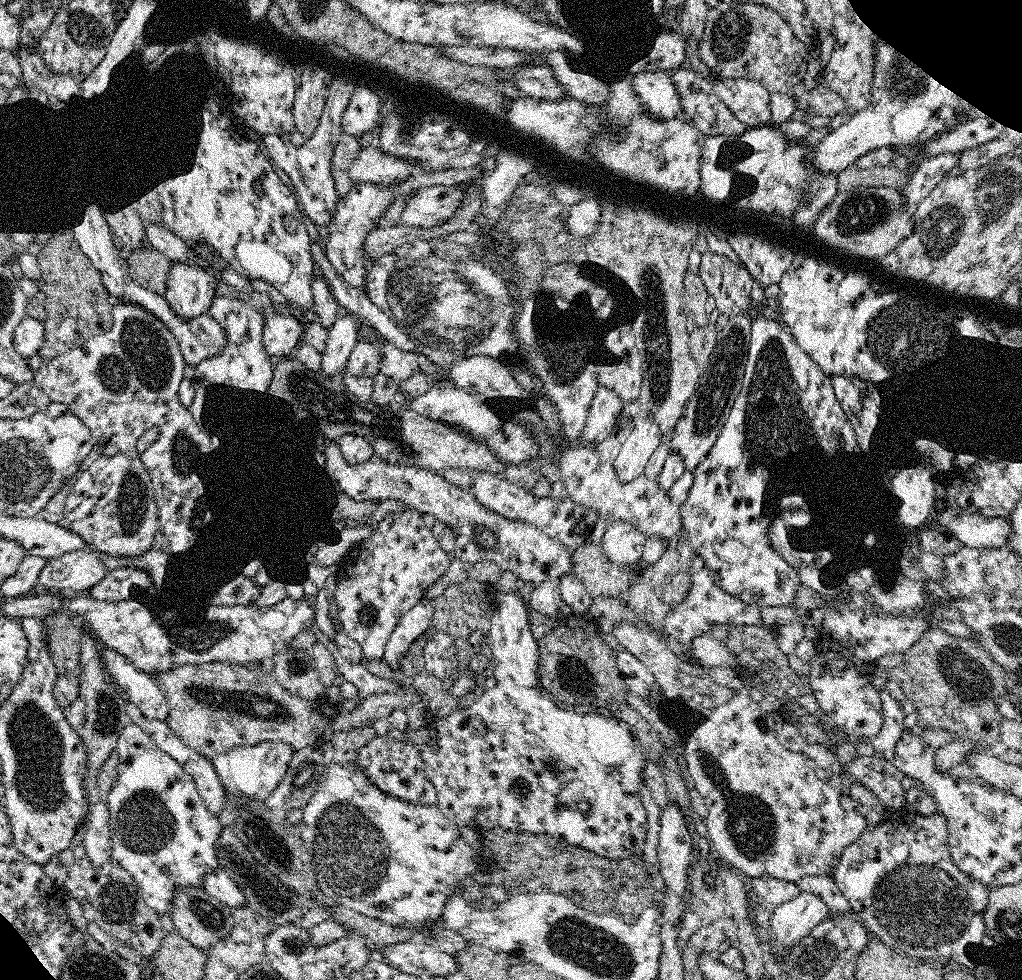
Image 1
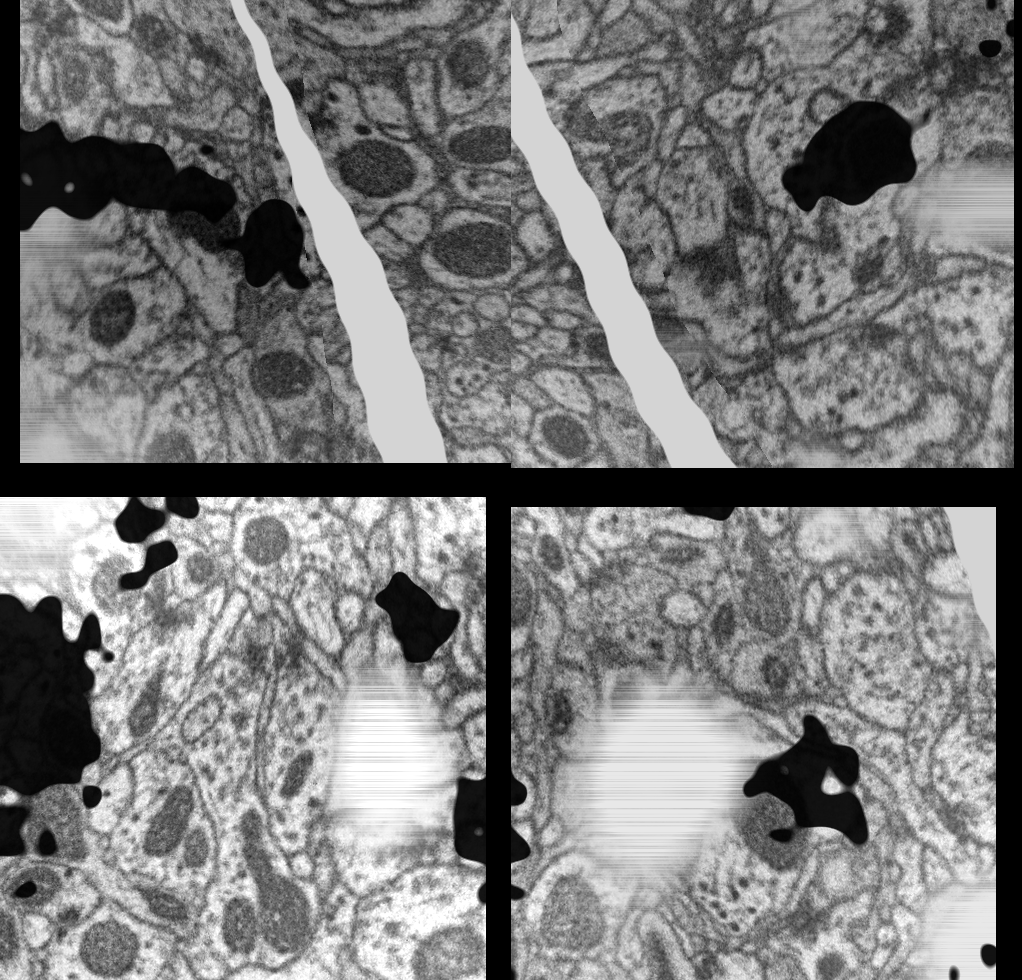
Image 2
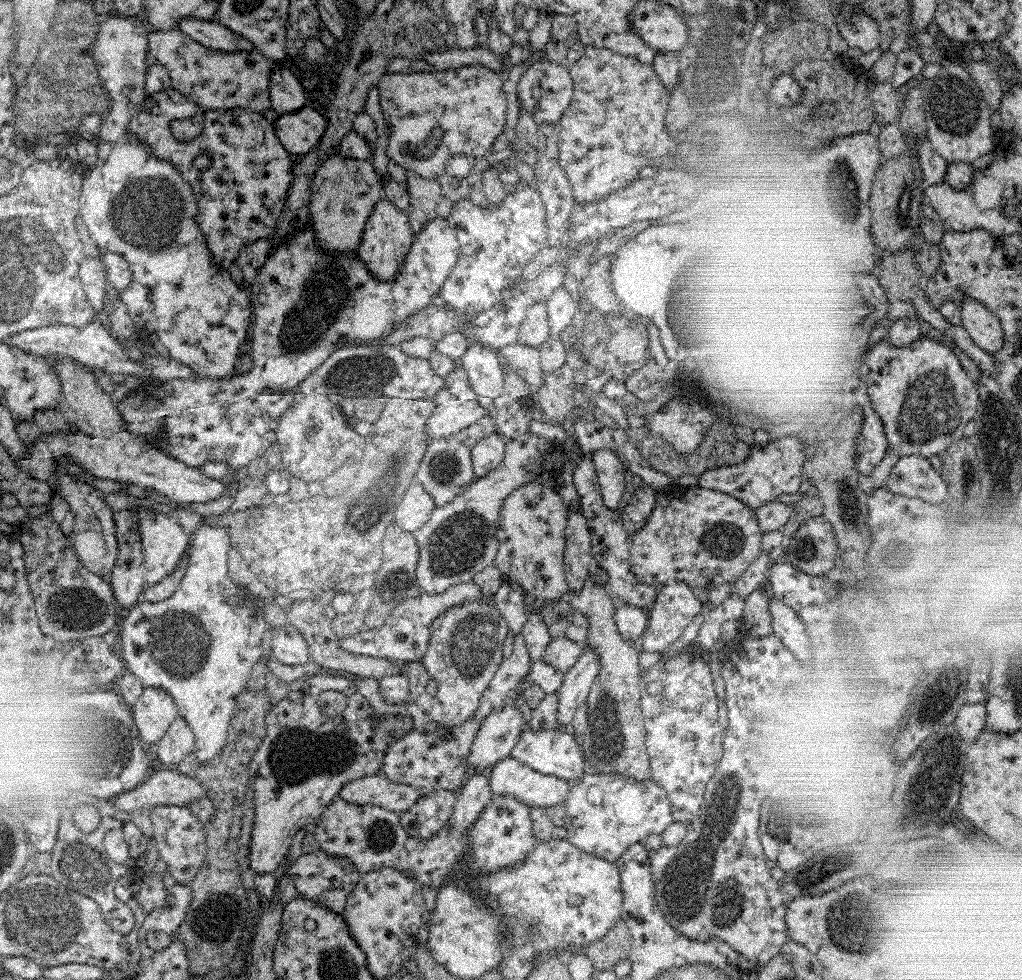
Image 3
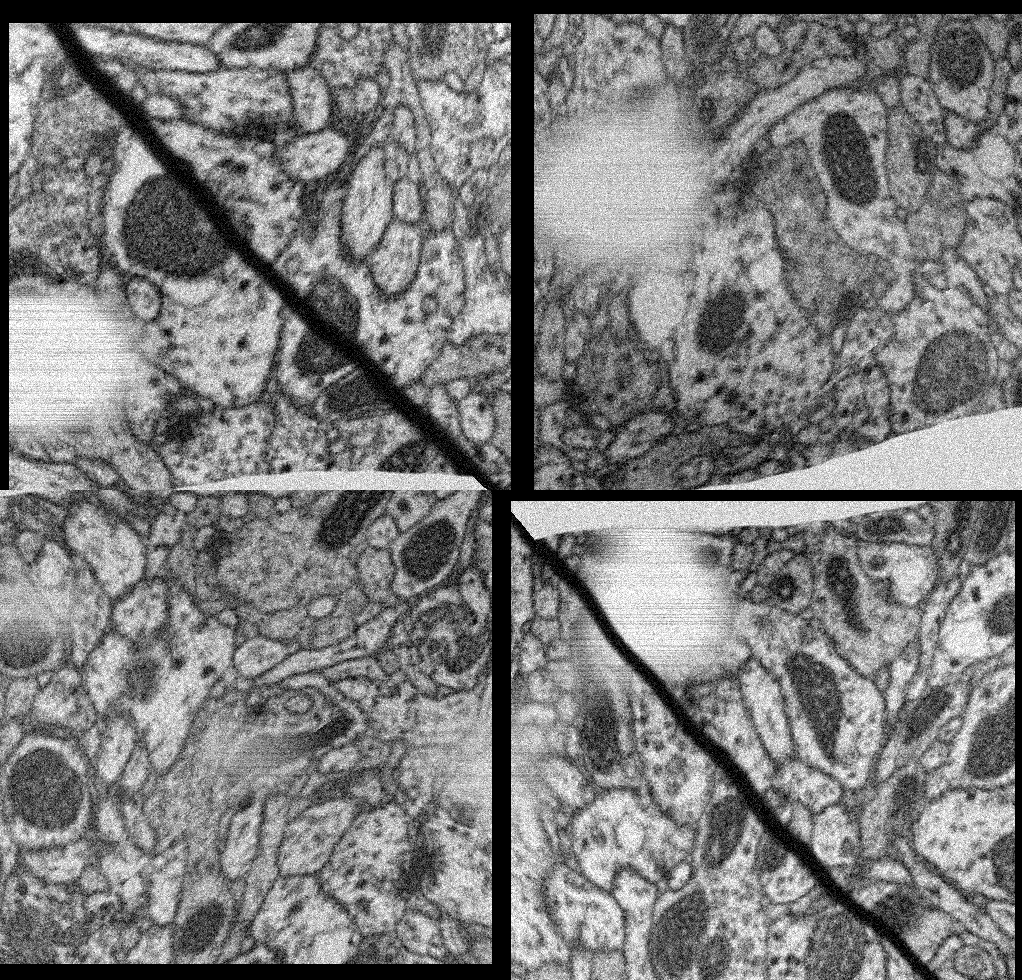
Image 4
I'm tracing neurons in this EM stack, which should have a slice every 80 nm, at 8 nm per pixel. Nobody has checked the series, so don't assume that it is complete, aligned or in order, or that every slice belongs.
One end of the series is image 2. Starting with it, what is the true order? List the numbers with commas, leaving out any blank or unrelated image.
2, 3, 4, 1

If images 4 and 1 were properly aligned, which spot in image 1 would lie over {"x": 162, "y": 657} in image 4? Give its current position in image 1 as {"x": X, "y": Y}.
{"x": 620, "y": 151}

